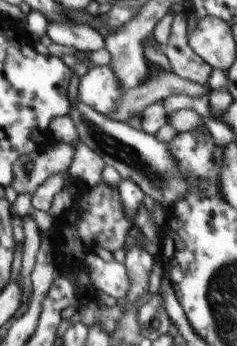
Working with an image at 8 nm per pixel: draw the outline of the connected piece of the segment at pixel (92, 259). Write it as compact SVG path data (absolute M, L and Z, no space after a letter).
M91 255L87 259L87 273L96 289L104 291L116 299L126 297L131 283L125 264L115 259L104 261L98 255Z

